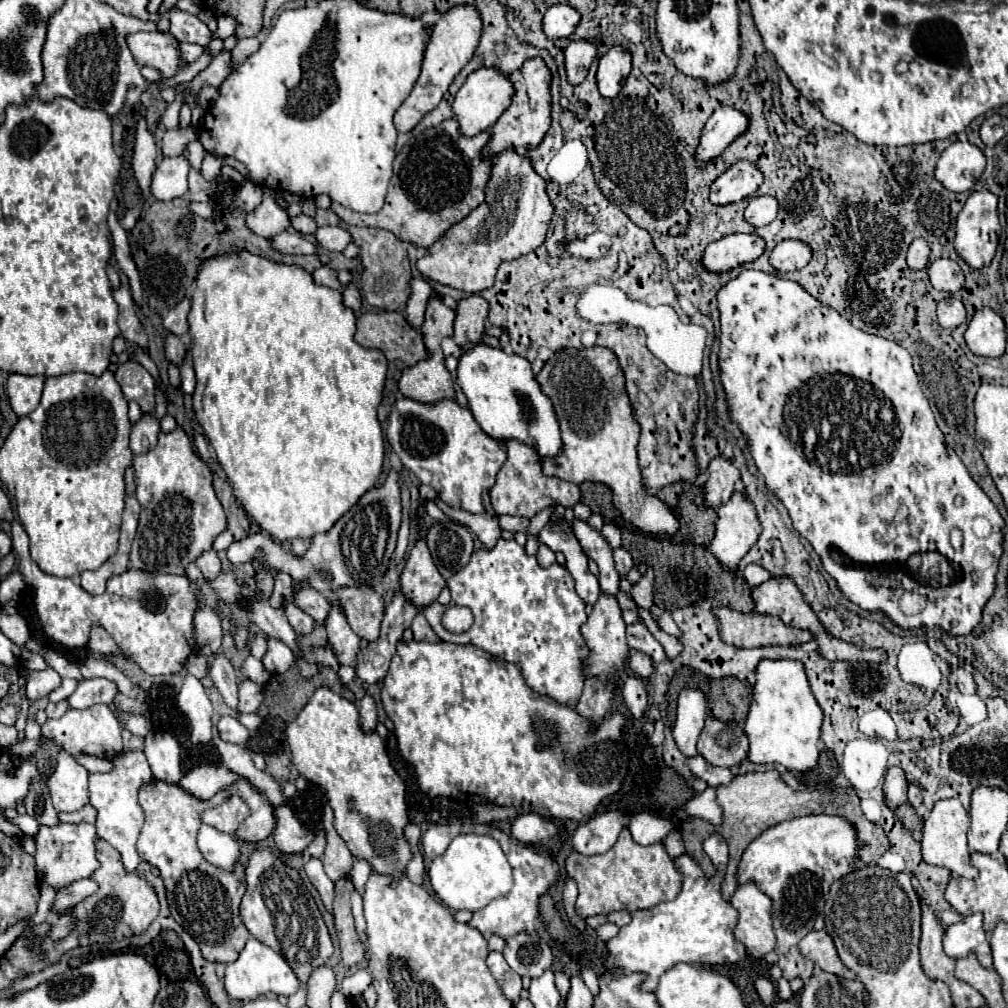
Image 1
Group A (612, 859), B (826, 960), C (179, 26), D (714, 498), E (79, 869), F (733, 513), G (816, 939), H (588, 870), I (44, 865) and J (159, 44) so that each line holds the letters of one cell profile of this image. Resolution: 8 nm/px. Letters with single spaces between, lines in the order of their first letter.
A H
B G
C
D
E I
F
J

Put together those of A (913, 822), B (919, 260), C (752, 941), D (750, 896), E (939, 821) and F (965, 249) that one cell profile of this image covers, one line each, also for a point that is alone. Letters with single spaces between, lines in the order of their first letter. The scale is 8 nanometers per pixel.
A
B
C D
E
F

